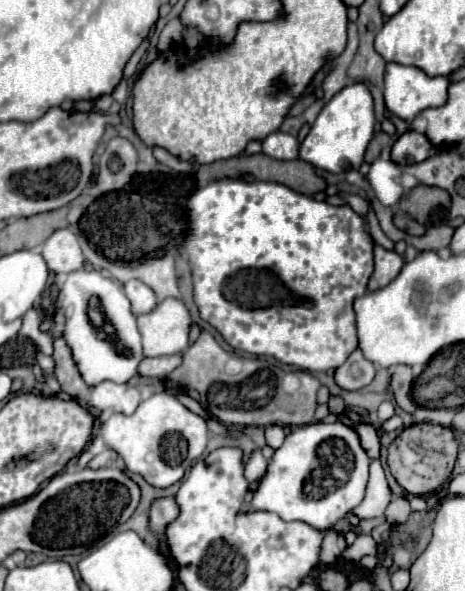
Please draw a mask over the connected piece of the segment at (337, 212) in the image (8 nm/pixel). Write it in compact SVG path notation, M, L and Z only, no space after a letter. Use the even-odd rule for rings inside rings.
M230 178L210 182L202 190L194 192L192 198L188 200L188 212L190 212L190 226L188 226L188 234L184 238L182 248L190 256L192 276L194 276L194 302L204 322L214 326L232 348L238 348L256 356L272 356L280 360L282 364L292 364L300 370L326 372L346 362L346 358L358 348L352 302L356 296L362 296L368 292L368 280L374 272L372 240L366 232L366 224L362 216L358 216L350 206L332 206L328 202L318 202L278 182L246 182L246 180L230 180Z

